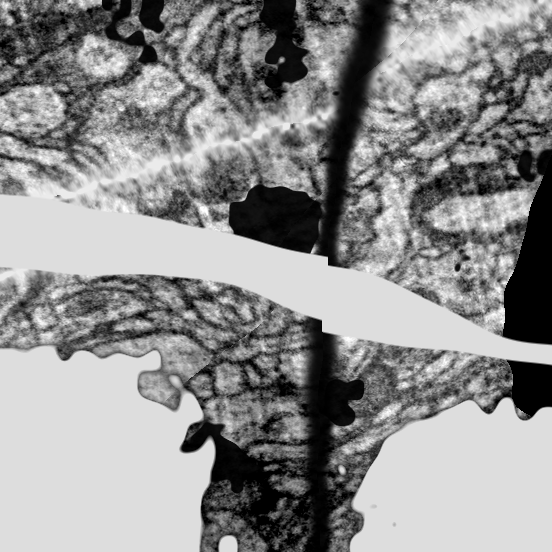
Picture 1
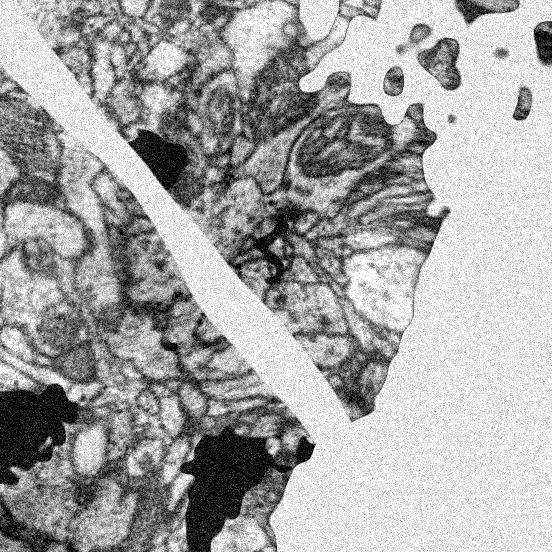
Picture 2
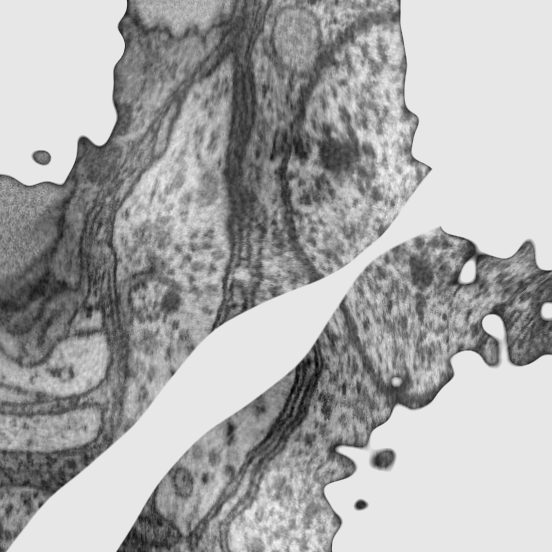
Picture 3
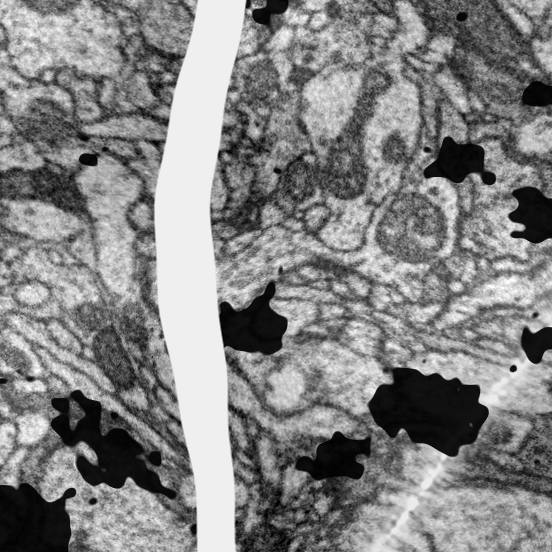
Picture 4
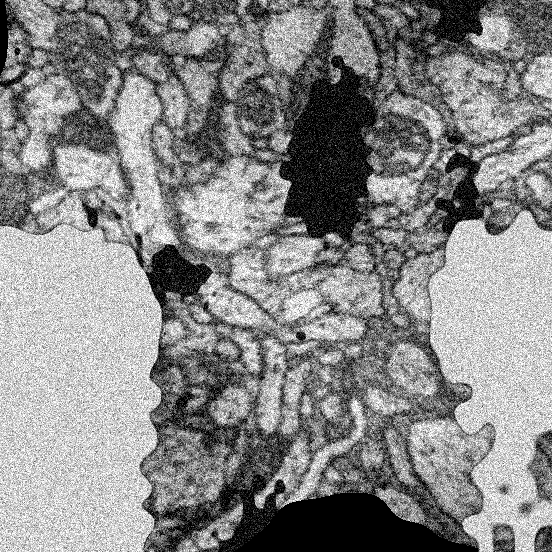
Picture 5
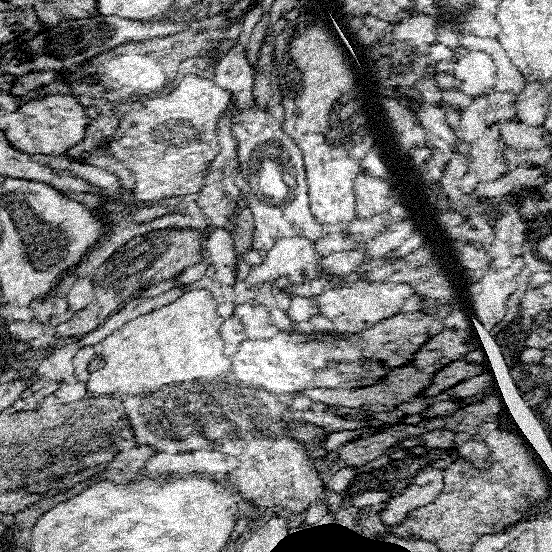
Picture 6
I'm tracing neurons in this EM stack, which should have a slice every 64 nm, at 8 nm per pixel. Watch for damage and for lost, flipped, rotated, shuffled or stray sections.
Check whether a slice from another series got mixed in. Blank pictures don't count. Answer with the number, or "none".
3

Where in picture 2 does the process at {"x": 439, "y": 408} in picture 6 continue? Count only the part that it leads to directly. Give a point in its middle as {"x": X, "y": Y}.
{"x": 146, "y": 400}

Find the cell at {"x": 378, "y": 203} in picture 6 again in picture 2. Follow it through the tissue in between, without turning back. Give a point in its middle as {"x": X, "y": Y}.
{"x": 239, "y": 151}

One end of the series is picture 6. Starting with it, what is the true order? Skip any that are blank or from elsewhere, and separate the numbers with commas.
6, 1, 4, 5, 2

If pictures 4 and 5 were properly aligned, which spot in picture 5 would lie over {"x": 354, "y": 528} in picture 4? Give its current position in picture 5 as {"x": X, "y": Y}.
{"x": 364, "y": 441}

